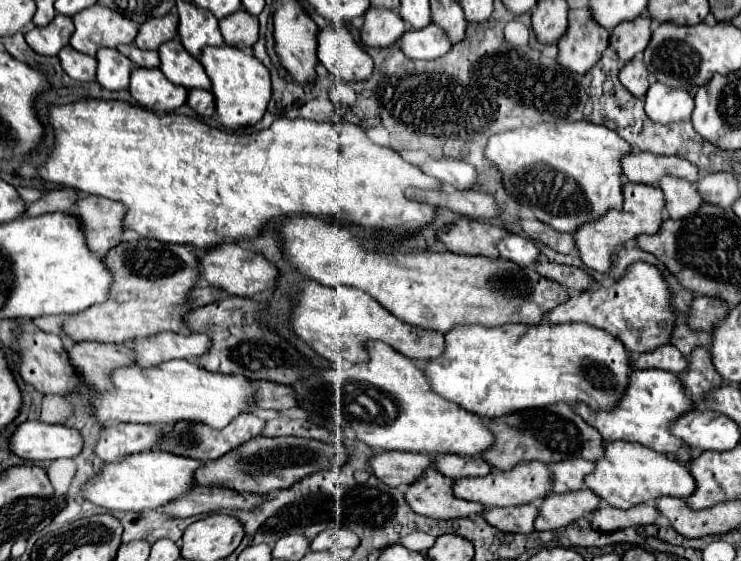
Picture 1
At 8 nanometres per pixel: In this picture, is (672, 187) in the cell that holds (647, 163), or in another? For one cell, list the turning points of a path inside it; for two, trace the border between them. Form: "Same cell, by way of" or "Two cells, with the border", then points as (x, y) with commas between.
Two cells, with the border (658, 184), (664, 176), (683, 178), (695, 183)

